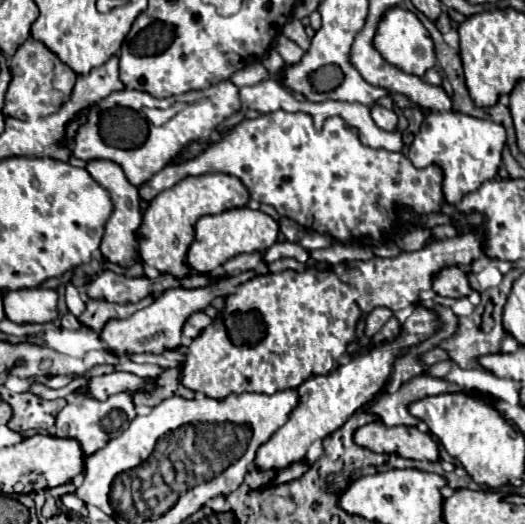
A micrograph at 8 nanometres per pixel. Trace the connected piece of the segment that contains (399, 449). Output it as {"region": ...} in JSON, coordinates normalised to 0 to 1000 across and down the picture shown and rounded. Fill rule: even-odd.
{"region":[[[707,805],[676,824],[676,844],[710,863],[760,866],[783,878],[836,878],[836,847],[825,840],[825,832],[783,813],[737,817],[726,805]]]}

